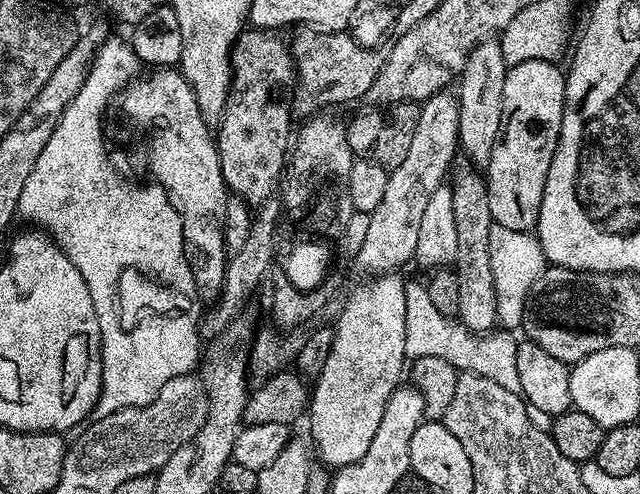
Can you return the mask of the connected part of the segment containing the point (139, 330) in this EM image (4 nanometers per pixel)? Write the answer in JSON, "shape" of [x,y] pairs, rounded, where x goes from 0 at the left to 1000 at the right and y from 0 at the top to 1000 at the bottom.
{"shape":[[[172,73],[152,93],[136,160],[130,176],[123,176],[123,192],[117,192],[83,259],[80,281],[73,281],[73,298],[67,298],[67,314],[55,322],[55,346],[48,346],[42,379],[36,379],[36,395],[30,395],[27,421],[31,445],[47,447],[52,453],[47,457],[75,472],[102,510],[105,524],[123,540],[123,557],[130,557],[136,589],[142,589],[142,613],[148,613],[148,638],[158,664],[161,727],[158,806],[145,826],[145,852],[188,828],[236,816],[236,808],[255,791],[255,775],[261,775],[261,767],[288,755],[300,757],[309,745],[317,715],[311,634],[308,642],[311,595],[289,522],[281,435],[264,409],[264,393],[253,374],[216,370],[200,356],[188,358],[164,320],[167,277],[161,267],[161,239],[170,209],[222,140],[220,121],[197,77],[194,83],[189,75]]]}

